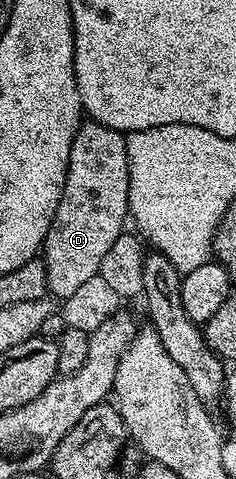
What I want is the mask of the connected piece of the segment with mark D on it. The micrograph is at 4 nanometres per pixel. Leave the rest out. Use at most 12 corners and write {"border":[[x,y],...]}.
{"border":[[83,121],[42,243],[55,300],[128,223],[126,135]]}

